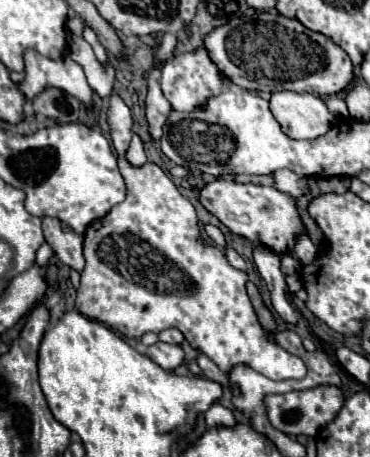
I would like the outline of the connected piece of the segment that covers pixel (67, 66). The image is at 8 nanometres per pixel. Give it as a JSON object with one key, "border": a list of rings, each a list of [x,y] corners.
{"border":[[[25,49],[25,79],[17,83],[17,87],[27,101],[33,101],[47,87],[55,87],[83,105],[93,103],[93,89],[89,87],[83,69],[73,59],[49,59],[33,49]]]}

